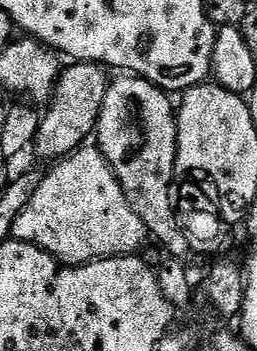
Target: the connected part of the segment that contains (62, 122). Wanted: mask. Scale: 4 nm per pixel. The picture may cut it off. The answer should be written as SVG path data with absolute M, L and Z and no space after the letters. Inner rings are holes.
M73 62L59 72L58 83L54 89L54 96L47 106L47 113L39 120L37 137L34 147L42 159L61 161L73 151L78 150L97 130L97 123L103 107L104 97L110 84L105 68L101 64Z

